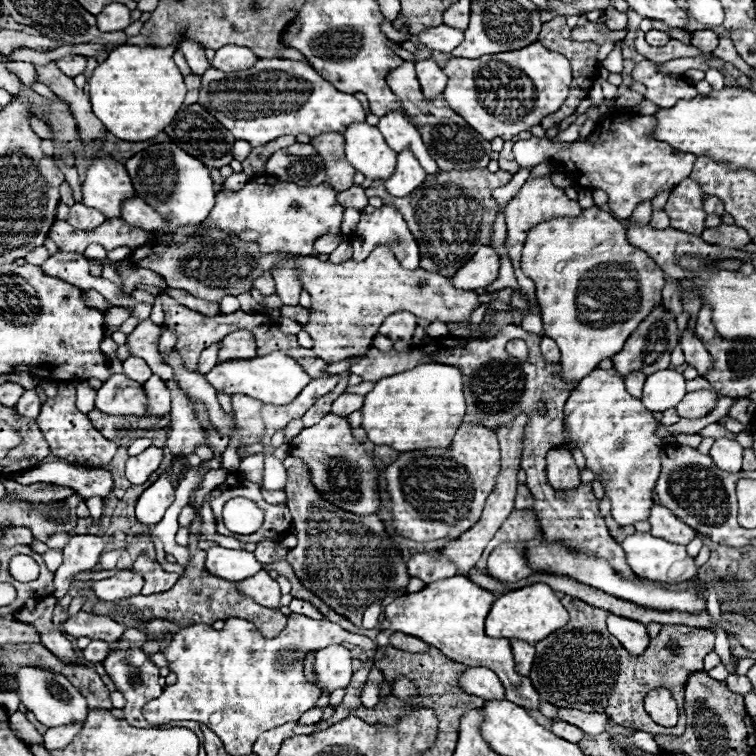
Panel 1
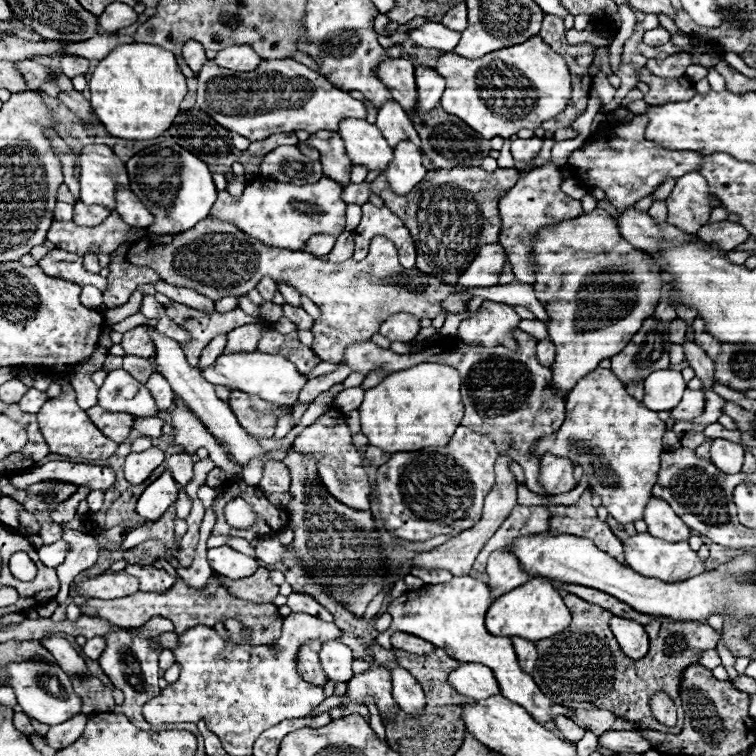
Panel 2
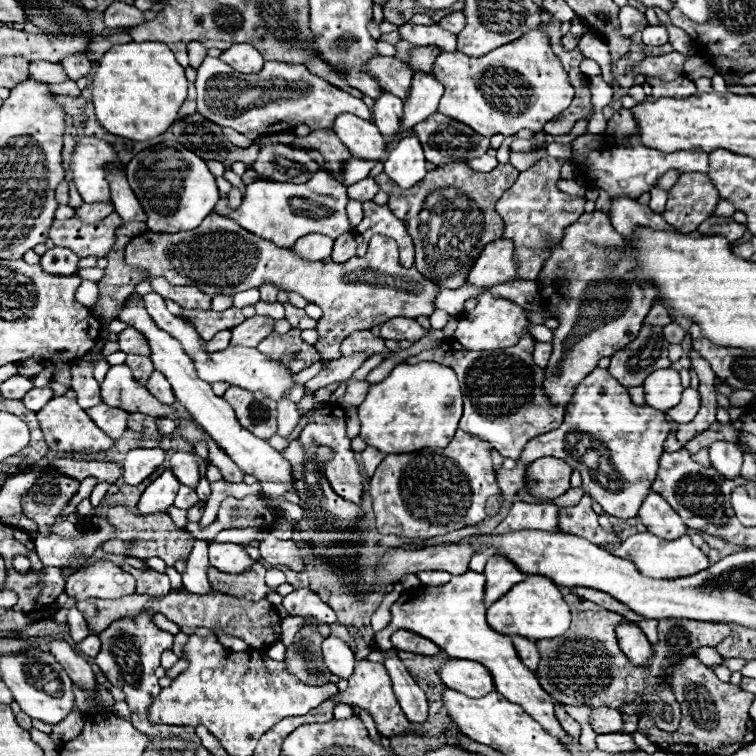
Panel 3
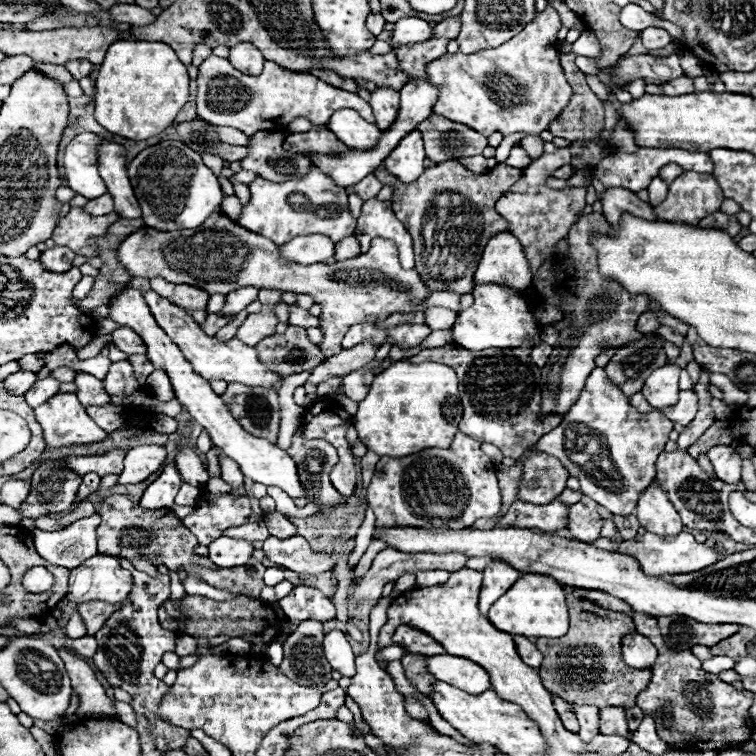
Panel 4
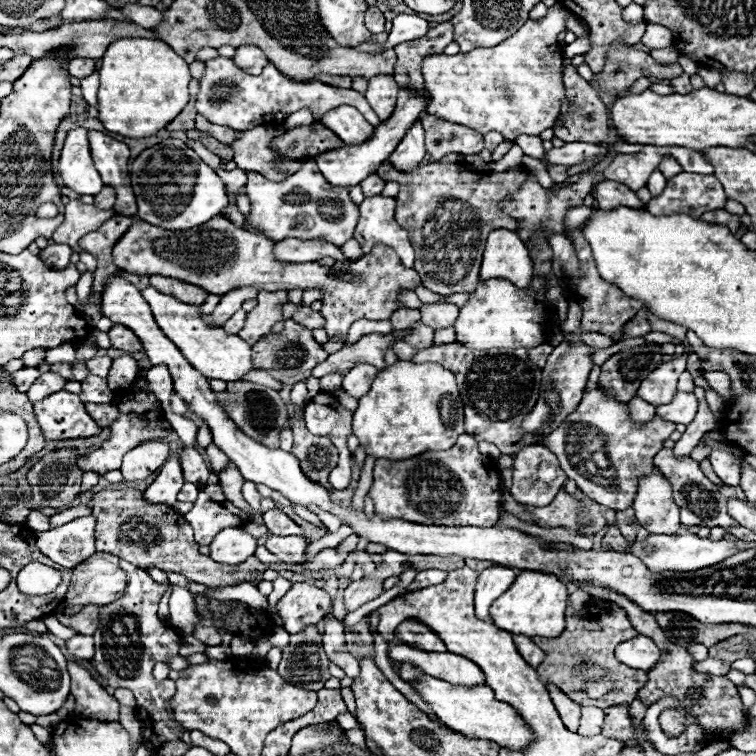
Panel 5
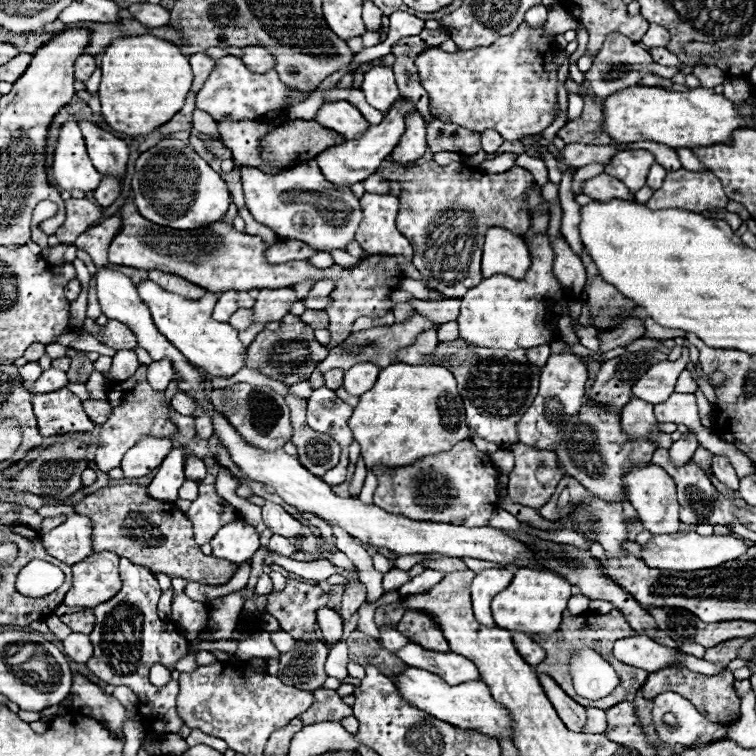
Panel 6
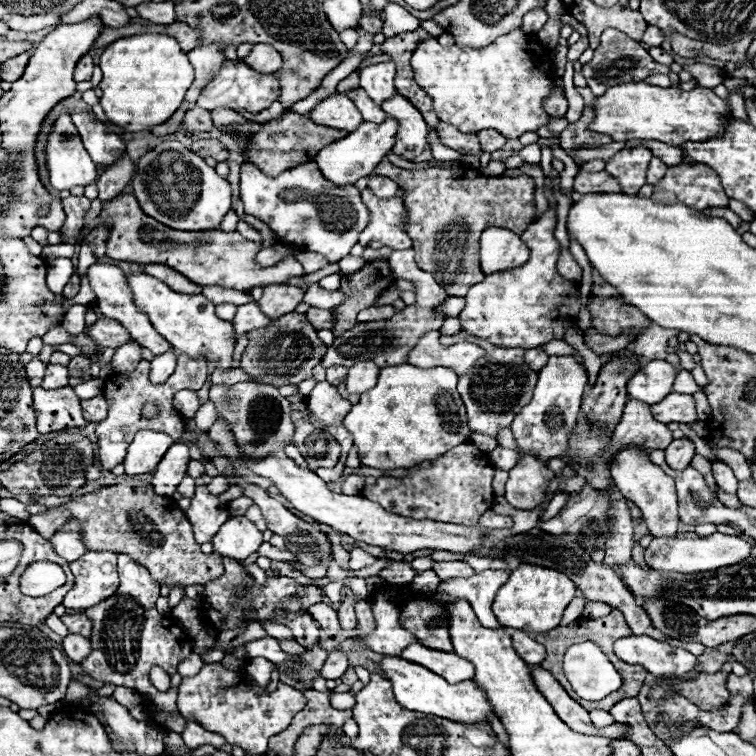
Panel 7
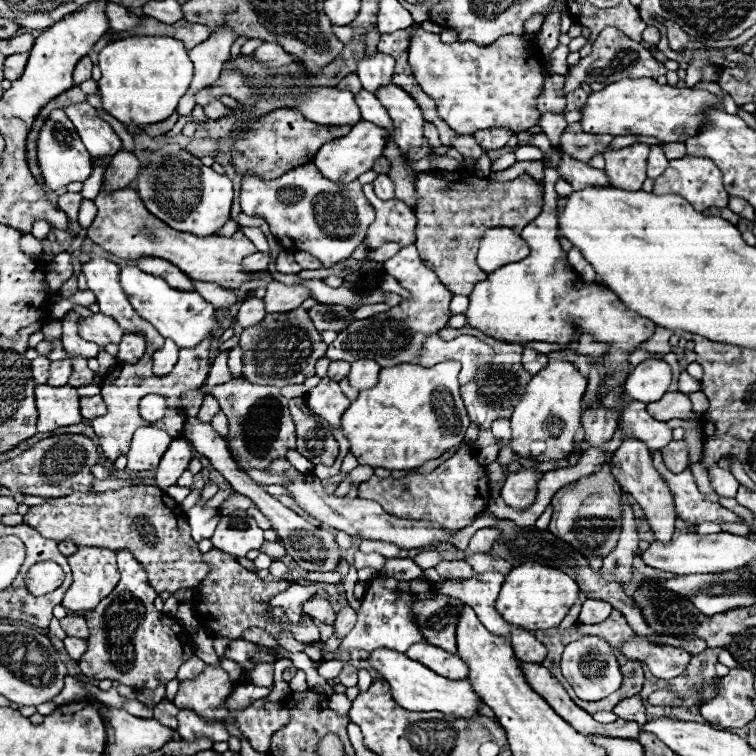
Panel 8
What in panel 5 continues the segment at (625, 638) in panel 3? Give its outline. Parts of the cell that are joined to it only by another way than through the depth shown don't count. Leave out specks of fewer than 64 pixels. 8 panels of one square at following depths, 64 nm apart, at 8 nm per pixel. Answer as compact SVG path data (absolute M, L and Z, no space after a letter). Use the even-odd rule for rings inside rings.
M636 636L632 640L620 642L616 646L616 658L630 666L630 668L638 668L638 670L652 670L658 660L660 660L662 652L660 648L646 636Z

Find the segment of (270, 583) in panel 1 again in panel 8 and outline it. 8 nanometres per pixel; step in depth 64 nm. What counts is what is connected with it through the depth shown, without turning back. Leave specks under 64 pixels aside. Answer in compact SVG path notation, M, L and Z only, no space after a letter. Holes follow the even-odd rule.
M124 486L120 490L106 490L106 492L72 492L68 496L50 498L44 504L30 506L30 510L24 516L24 522L38 528L42 536L50 536L54 540L74 540L74 544L80 546L130 550L134 558L144 566L148 582L158 594L166 590L174 592L178 588L196 588L208 574L206 564L202 564L202 552L198 550L198 544L190 536L186 514L182 512L176 500L172 500L166 492L162 492L156 486Z

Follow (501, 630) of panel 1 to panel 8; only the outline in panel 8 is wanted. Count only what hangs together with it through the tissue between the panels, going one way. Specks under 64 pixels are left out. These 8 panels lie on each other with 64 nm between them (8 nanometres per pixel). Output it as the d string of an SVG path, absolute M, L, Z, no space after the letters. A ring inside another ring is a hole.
M526 562L512 568L506 574L496 608L504 616L504 620L514 626L526 630L546 630L546 628L556 628L578 598L580 598L580 588L568 574L564 574L558 568Z

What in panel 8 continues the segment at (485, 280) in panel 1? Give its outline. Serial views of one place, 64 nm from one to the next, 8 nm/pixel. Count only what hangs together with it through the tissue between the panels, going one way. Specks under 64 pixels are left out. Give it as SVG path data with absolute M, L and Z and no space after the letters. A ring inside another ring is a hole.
M492 228L480 240L478 266L484 272L494 272L510 262L520 262L530 254L530 246L510 228Z

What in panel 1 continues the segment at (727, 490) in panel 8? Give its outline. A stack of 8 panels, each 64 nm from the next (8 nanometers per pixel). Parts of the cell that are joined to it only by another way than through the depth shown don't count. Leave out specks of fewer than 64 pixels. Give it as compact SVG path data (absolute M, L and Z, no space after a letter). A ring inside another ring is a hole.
M718 438L710 448L710 456L716 462L716 466L726 472L742 470L742 446L736 440Z

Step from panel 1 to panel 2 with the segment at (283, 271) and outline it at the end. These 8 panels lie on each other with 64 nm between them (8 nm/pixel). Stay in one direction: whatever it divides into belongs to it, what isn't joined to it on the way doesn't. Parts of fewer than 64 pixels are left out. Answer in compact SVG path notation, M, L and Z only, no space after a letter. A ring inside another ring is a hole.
M280 284L280 286L278 286L278 292L282 292L286 304L300 306L300 294L298 294L294 288L288 288L288 284Z

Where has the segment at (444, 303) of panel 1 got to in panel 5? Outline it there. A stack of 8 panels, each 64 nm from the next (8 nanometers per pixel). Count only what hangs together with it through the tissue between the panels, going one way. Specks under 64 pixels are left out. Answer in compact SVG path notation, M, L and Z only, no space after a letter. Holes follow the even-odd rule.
M132 216L132 224L130 228L124 232L124 236L114 244L112 248L112 258L114 264L120 266L126 272L132 274L162 274L162 276L174 276L178 280L186 280L190 284L198 284L200 288L206 288L206 292L210 294L226 294L230 290L236 288L256 288L256 290L294 290L294 288L302 288L302 290L310 290L310 288L324 288L324 307L320 313L326 316L326 332L328 332L328 342L324 344L326 352L336 352L338 348L342 348L342 344L346 342L346 334L348 328L352 326L354 320L360 318L368 318L368 320L386 320L390 318L390 314L400 308L402 304L398 302L398 294L402 290L412 288L414 284L420 282L416 270L404 268L400 258L390 252L390 248L386 246L376 246L370 254L364 254L358 260L352 262L336 262L334 266L320 266L318 262L310 262L310 264L290 264L290 262L278 262L272 260L272 246L274 242L268 240L266 236L260 234L250 234L244 228L236 228L228 218L224 216L216 216L214 220L198 226L198 228L188 228L188 230L164 230L160 226L152 226L144 220L140 220L138 216Z

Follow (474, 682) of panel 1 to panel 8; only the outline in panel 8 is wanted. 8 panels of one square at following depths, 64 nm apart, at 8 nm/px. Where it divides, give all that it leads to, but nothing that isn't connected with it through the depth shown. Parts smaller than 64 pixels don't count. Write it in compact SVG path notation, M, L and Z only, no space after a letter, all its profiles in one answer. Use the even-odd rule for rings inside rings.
M412 644L406 656L422 662L432 672L446 676L450 680L462 680L468 676L468 666L456 654L450 654L432 644Z

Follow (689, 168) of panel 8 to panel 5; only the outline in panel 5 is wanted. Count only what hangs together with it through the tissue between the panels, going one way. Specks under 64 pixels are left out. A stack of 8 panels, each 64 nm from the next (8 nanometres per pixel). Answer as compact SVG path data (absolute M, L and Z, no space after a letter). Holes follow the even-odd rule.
M680 172L668 178L666 188L660 196L652 198L646 204L648 212L662 214L662 212L686 212L694 218L700 218L704 212L724 208L726 194L722 184L712 176Z

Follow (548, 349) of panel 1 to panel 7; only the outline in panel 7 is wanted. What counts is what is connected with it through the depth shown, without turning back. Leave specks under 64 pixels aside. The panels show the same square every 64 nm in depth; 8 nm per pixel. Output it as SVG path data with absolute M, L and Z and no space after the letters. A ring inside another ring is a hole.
M528 348L526 354L524 354L524 362L526 362L534 372L538 372L542 366L546 366L548 354L546 354L542 348Z

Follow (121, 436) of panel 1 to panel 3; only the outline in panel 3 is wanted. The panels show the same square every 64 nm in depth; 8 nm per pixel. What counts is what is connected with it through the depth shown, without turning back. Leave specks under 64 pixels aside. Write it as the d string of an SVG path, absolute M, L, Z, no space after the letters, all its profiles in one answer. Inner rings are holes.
M98 404L98 406L88 408L86 412L98 424L98 428L102 428L102 432L106 432L110 438L120 438L122 432L126 430L128 412L124 412L120 408Z

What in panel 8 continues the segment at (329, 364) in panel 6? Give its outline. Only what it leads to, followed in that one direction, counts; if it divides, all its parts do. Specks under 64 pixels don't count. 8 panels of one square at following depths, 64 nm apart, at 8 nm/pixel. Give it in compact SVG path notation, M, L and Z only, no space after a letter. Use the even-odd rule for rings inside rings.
M414 244L404 246L396 256L386 260L384 270L390 276L394 276L404 290L410 292L410 298L402 300L398 306L390 308L388 312L376 314L366 320L354 320L328 346L326 356L330 360L354 362L354 360L370 358L370 360L376 360L384 368L394 366L394 364L404 364L404 362L418 362L424 340L430 334L440 332L448 324L448 318L452 316L450 312L452 292L438 280L438 276L428 266L422 264Z

